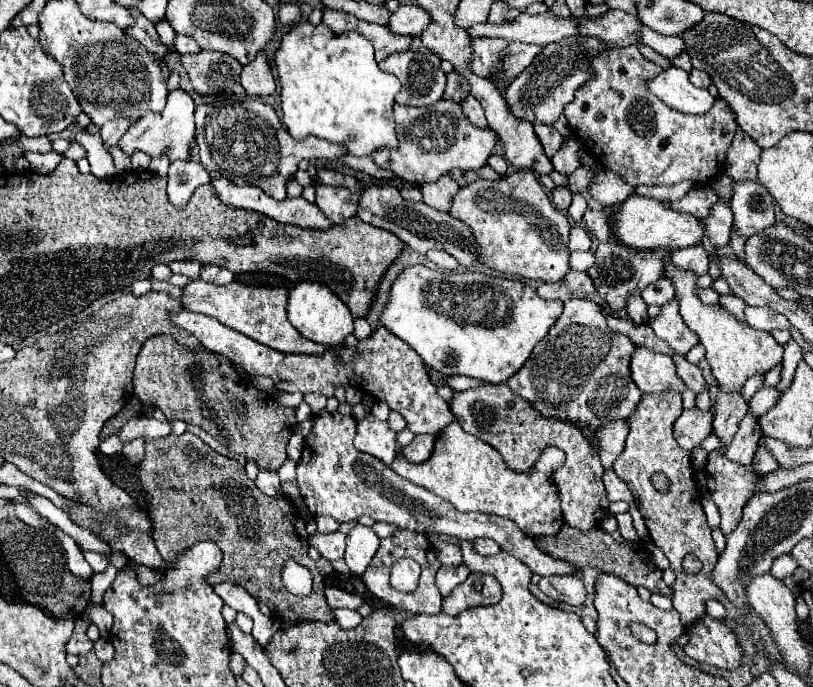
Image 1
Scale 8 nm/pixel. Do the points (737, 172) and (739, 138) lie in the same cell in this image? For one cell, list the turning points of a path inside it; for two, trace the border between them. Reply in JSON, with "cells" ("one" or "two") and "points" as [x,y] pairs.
{"cells":"one","points":[[739,155]]}

